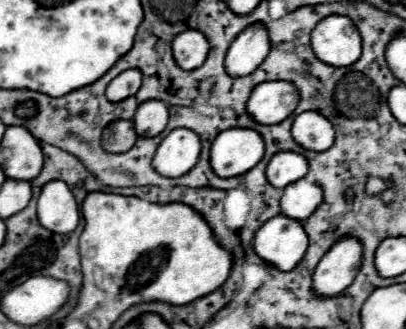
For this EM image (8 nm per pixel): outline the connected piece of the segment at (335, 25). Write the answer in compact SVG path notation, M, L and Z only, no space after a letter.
M327 16L311 32L315 56L331 66L351 66L361 56L361 36L347 16Z

